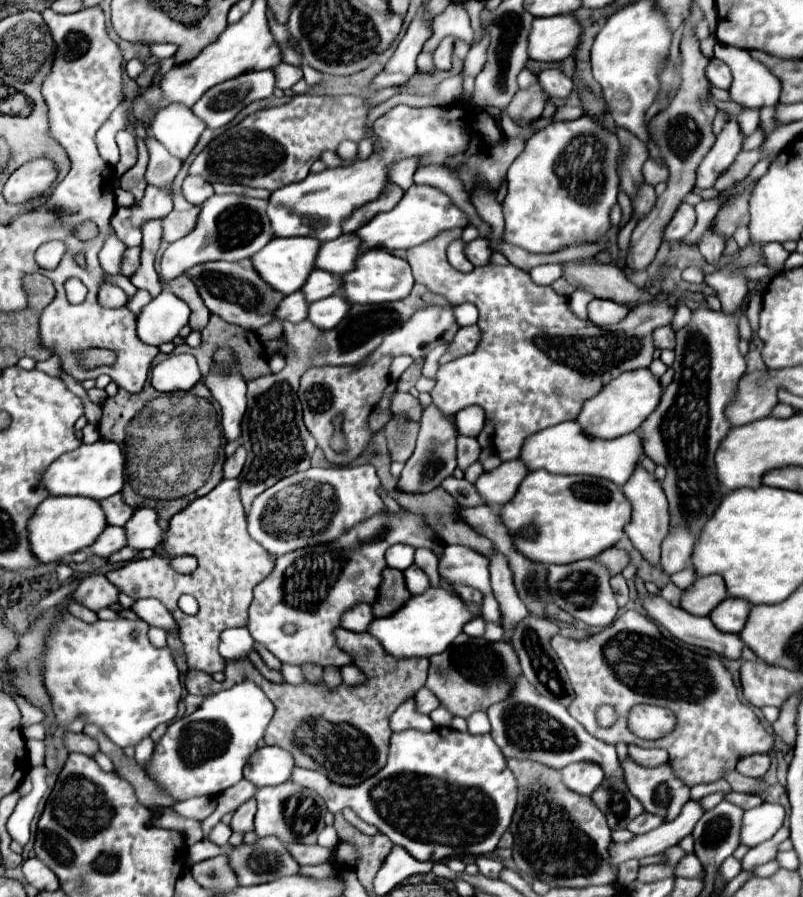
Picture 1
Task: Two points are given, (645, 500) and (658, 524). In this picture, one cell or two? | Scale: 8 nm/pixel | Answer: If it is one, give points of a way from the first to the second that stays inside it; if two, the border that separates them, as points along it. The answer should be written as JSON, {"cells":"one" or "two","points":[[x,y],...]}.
{"cells":"one","points":[[654,513]]}

